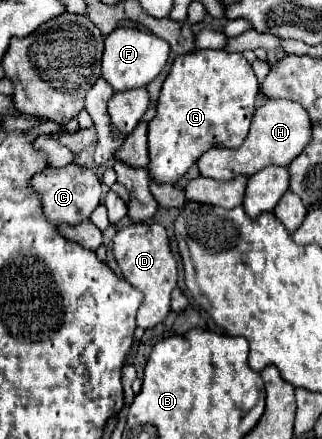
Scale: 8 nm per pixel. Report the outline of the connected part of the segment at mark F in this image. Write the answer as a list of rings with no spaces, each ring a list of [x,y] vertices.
[[[119,27],[105,39],[101,77],[113,87],[113,91],[127,91],[147,87],[165,67],[169,57],[169,43],[153,33],[145,33],[133,27]]]

